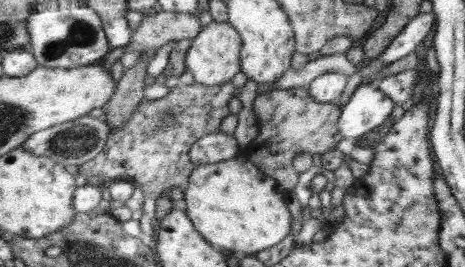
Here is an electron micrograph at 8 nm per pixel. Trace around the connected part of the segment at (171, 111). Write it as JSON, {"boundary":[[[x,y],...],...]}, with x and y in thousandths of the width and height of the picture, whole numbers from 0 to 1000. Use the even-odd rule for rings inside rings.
{"boundary":[[[497,307],[460,326],[417,311],[366,333],[361,356],[348,371],[323,378],[308,363],[275,457],[239,498],[219,573],[174,622],[166,644],[170,700],[198,682],[204,663],[234,689],[249,663],[275,655],[282,674],[305,693],[310,757],[299,824],[303,873],[331,880],[333,790],[348,723],[370,700],[385,700],[391,715],[404,704],[409,640],[417,633],[411,596],[404,596],[409,543],[469,494],[477,446],[490,431],[490,378],[512,363],[518,345],[520,333]]]}

